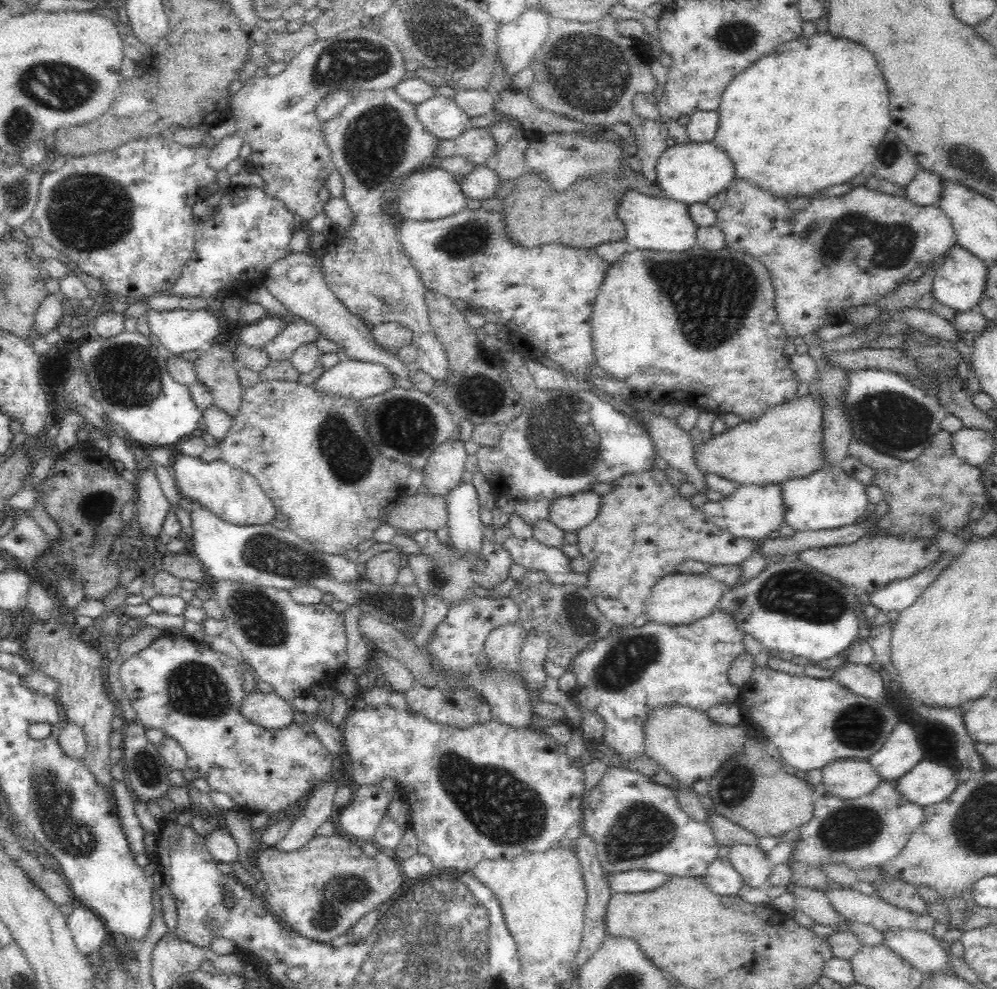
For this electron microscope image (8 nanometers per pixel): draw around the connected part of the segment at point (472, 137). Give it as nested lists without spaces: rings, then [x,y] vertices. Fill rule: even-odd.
[[[470,127],[456,138],[440,140],[430,165],[437,165],[436,162],[446,157],[461,156],[477,166],[487,163],[492,154],[494,154],[494,139],[489,130]]]

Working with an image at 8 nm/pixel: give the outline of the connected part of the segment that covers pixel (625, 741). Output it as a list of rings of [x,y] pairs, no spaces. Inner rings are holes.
[[[718,609],[692,624],[670,626],[649,620],[640,627],[633,624],[614,627],[608,632],[608,636],[594,640],[591,645],[570,658],[566,672],[576,676],[575,687],[570,691],[571,698],[578,706],[580,716],[584,711],[590,711],[604,721],[600,744],[606,744],[622,763],[636,760],[645,755],[644,725],[655,710],[680,705],[706,712],[714,705],[732,703],[738,699],[740,690],[730,685],[728,674],[734,659],[745,650],[743,636],[744,633],[736,629],[732,616],[727,616]]]

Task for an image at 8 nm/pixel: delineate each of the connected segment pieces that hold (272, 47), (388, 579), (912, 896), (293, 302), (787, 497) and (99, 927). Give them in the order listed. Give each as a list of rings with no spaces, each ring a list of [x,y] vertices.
[[[312,24],[303,25],[298,32],[286,32],[282,34],[270,34],[266,42],[266,55],[270,57],[270,63],[290,64],[300,53],[302,48],[314,44],[319,40]]]
[[[388,550],[377,554],[364,565],[364,573],[368,581],[374,585],[391,585],[396,583],[398,571],[405,565],[405,556]]]
[[[900,879],[887,884],[876,881],[873,885],[878,890],[877,896],[882,898],[882,900],[886,900],[886,902],[900,908],[907,908],[912,912],[923,912],[927,914],[926,901],[916,893],[915,885],[908,884],[908,882]]]
[[[292,251],[283,259],[277,260],[276,264],[268,270],[267,277],[263,280],[265,287],[299,319],[312,323],[318,329],[318,334],[336,343],[344,349],[345,358],[380,364],[394,378],[402,378],[411,381],[413,365],[408,365],[398,358],[397,354],[390,353],[384,347],[378,345],[372,337],[371,327],[366,325],[362,319],[352,315],[328,289],[324,281],[321,269],[316,266],[316,259],[310,255],[310,251]]]
[[[828,466],[805,475],[779,483],[785,507],[784,520],[794,531],[826,531],[852,525],[866,514],[869,501],[866,486],[850,478],[840,466]]]
[[[88,907],[74,909],[67,916],[67,925],[77,950],[85,956],[100,950],[104,940],[110,936],[101,917]]]

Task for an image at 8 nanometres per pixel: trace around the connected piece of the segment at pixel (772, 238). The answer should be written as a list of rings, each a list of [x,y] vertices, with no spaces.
[[[734,178],[731,182],[730,189],[727,190],[727,198],[721,209],[716,212],[716,220],[714,224],[724,233],[724,244],[733,251],[748,254],[755,260],[758,260],[763,266],[768,269],[770,281],[774,287],[775,294],[775,309],[778,315],[782,332],[788,336],[789,341],[796,336],[803,337],[806,334],[816,334],[818,330],[824,328],[828,324],[834,324],[834,318],[840,314],[845,316],[848,308],[873,305],[878,298],[895,291],[895,288],[902,282],[908,274],[916,269],[932,263],[938,256],[943,256],[945,252],[955,244],[956,235],[954,227],[950,222],[946,213],[937,205],[923,207],[911,203],[902,195],[889,195],[877,193],[873,188],[869,189],[865,184],[857,187],[852,187],[850,192],[840,196],[831,197],[776,197],[764,189],[744,179]]]

